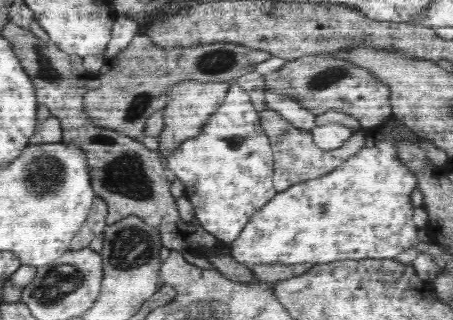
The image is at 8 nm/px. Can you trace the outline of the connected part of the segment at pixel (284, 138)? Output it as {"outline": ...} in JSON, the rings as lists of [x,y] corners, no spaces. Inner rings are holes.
{"outline":[[[269,107],[261,112],[261,125],[265,134],[269,137],[273,149],[273,181],[278,193],[290,188],[293,184],[315,179],[332,172],[335,168],[344,164],[345,160],[360,152],[366,146],[366,140],[369,137],[366,130],[358,130],[341,148],[324,151],[315,144],[311,131],[294,127],[290,121],[284,119],[278,112],[271,110]]]}

